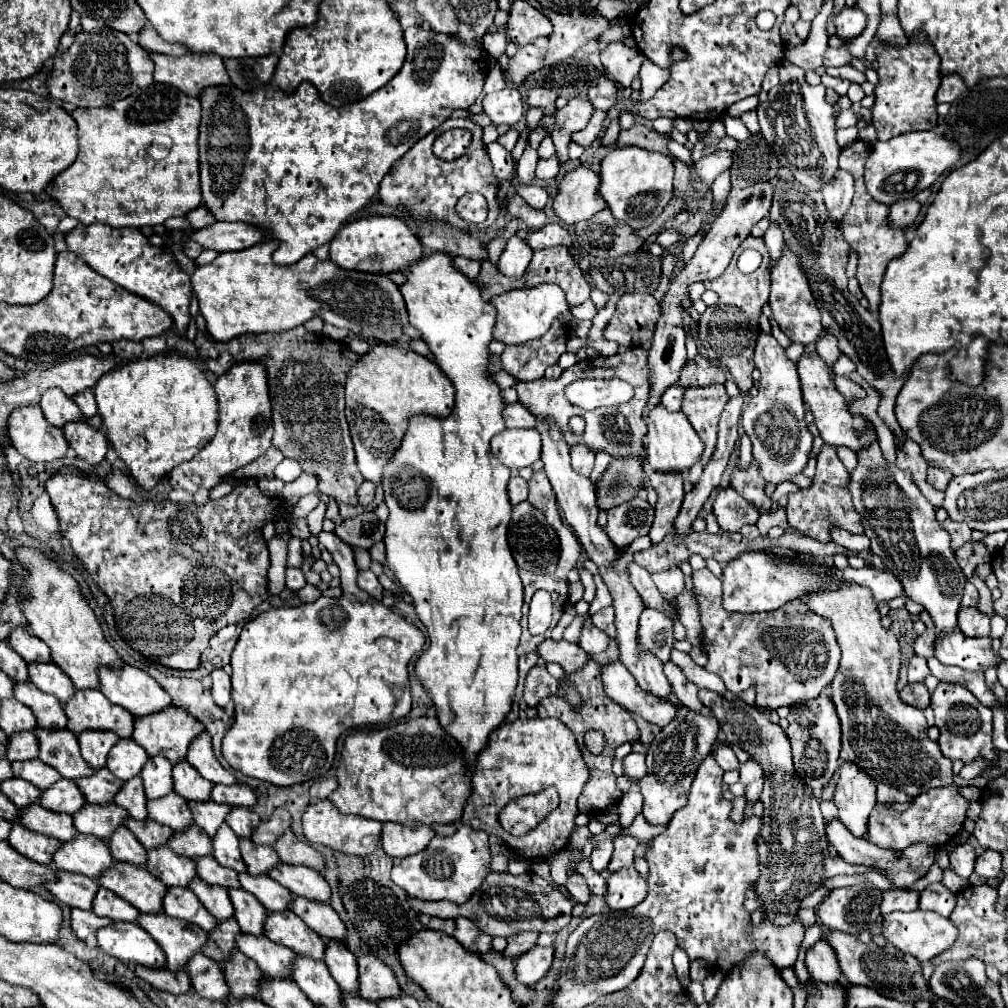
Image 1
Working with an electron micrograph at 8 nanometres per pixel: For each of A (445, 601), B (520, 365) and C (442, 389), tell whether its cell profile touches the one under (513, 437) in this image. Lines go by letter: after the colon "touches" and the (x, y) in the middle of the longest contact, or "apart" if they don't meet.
A: touches (496, 456)
B: apart
C: apart

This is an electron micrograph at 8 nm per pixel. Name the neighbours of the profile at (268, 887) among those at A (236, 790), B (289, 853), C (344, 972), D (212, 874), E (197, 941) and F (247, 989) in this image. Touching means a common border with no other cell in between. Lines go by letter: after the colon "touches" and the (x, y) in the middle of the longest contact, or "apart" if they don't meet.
A: apart
B: apart
C: apart
D: touches (237, 880)
E: apart
F: apart

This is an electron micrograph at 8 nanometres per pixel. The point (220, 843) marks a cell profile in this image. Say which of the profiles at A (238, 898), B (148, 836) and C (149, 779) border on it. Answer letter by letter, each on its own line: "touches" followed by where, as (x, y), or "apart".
A: apart
B: apart
C: apart

